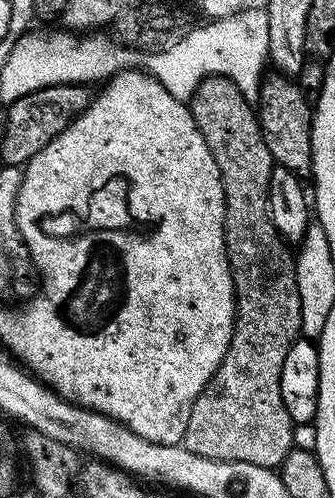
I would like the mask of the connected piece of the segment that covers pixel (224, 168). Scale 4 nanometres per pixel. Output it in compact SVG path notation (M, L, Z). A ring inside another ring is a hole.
M204 78L200 81L200 86L192 93L190 99L190 109L194 116L194 124L198 124L198 132L202 132L202 140L206 140L206 148L210 148L210 156L214 156L214 164L218 164L218 172L222 180L222 192L224 193L224 203L226 204L226 216L224 217L224 239L226 240L226 252L228 253L228 264L232 279L234 280L234 288L236 289L236 323L232 329L232 339L226 348L226 356L222 360L220 367L214 372L214 376L206 384L206 388L192 402L192 411L190 412L190 420L186 424L186 432L184 433L184 445L190 452L194 452L203 458L210 460L218 460L219 462L245 462L246 464L258 464L267 470L279 468L282 460L286 458L289 451L294 448L292 442L292 429L294 423L290 416L290 412L286 410L282 398L282 386L279 383L282 380L282 366L286 361L287 353L297 339L301 337L302 331L302 300L298 296L298 280L296 279L296 259L289 243L274 228L274 220L270 216L270 208L268 207L268 193L270 192L270 176L272 175L272 167L274 165L270 156L270 148L266 148L266 144L262 140L262 132L260 131L260 119L257 111L246 98L242 96L242 92L238 92L238 88L228 78Z

